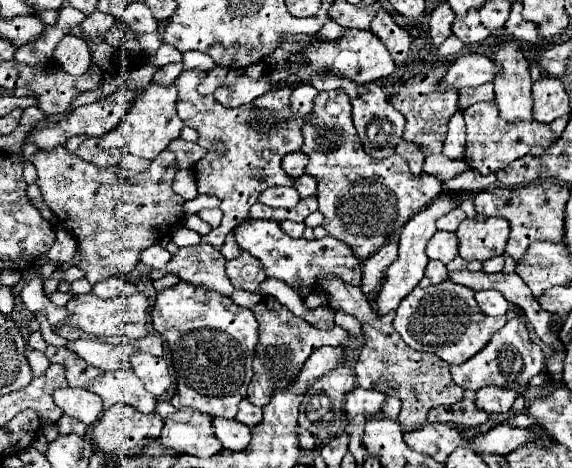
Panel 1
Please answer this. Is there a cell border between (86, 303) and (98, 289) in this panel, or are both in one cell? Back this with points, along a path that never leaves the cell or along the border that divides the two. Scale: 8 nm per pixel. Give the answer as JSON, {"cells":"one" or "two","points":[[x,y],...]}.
{"cells":"two","points":[[92,293],[95,296],[98,296],[99,298],[110,300],[119,296],[132,296],[133,294],[140,292]]}

